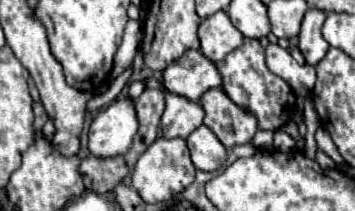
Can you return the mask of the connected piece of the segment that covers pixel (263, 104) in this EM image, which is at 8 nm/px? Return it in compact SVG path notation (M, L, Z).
M246 38L240 48L230 52L224 60L220 60L218 70L222 74L222 88L224 92L240 106L248 108L256 118L258 118L258 128L260 130L278 130L282 128L290 118L296 108L296 94L290 90L290 86L272 74L264 62L264 48L260 46L258 40Z

